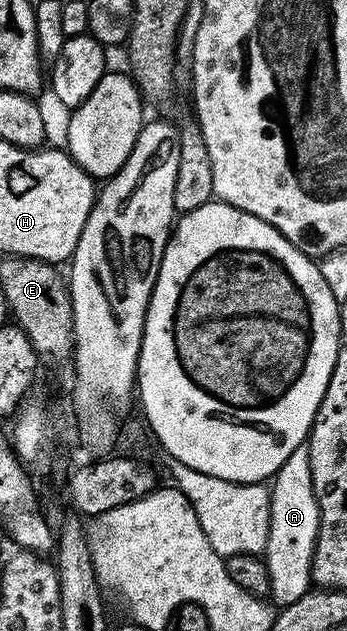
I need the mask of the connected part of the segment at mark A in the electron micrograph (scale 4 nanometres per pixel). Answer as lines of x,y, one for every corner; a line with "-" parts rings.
301,444
290,453
290,457
276,471
270,483
271,521
268,530
267,545
262,558
266,562
269,575
269,596
276,601
277,608
285,607
298,601
311,588
313,549
316,547
317,531
320,528
320,510
310,477
310,459
307,444

